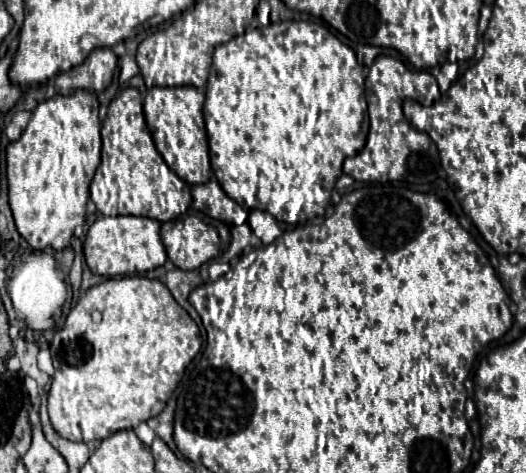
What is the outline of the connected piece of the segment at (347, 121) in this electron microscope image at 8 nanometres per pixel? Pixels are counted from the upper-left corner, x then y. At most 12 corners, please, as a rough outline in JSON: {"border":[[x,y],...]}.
{"border":[[323,24],[215,48],[203,116],[229,198],[323,218],[369,117]]}

